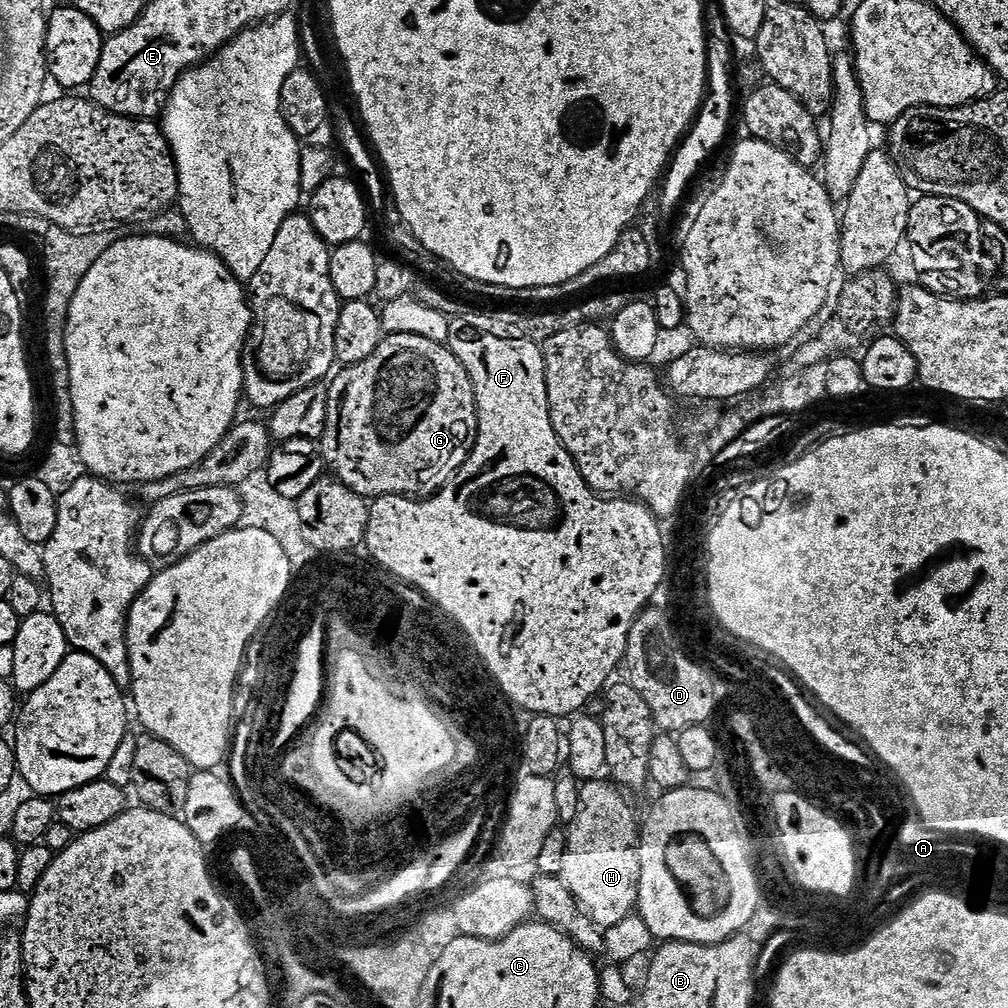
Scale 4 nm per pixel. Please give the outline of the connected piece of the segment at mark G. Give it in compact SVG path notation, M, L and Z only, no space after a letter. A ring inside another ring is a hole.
M388 334L381 339L380 345L365 361L358 362L352 367L345 367L341 372L341 376L333 384L330 384L333 393L343 392L340 396L342 400L340 418L336 420L334 416L329 417L322 437L322 445L324 444L324 450L322 446L322 457L330 472L332 470L331 475L341 484L365 498L375 498L377 496L416 498L421 494L432 494L443 488L444 483L452 479L453 474L466 462L468 450L476 430L476 395L472 389L470 378L466 374L462 362L458 362L456 355L444 344L434 342L430 338L422 338L414 334Z

